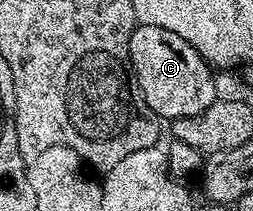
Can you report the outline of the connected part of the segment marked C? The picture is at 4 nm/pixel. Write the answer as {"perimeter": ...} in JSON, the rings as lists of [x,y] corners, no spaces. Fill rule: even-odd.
{"perimeter":[[[137,24],[136,29],[130,34],[128,43],[130,50],[130,62],[134,74],[138,78],[138,86],[142,90],[142,98],[146,98],[146,106],[154,110],[154,114],[171,122],[178,118],[190,118],[190,114],[202,114],[206,106],[210,106],[218,99],[216,92],[216,80],[212,77],[213,65],[186,42],[186,38],[178,38],[178,34],[173,34],[171,30],[162,30],[162,26],[146,26]]]}

